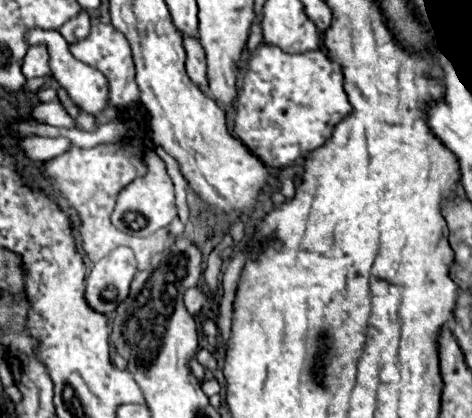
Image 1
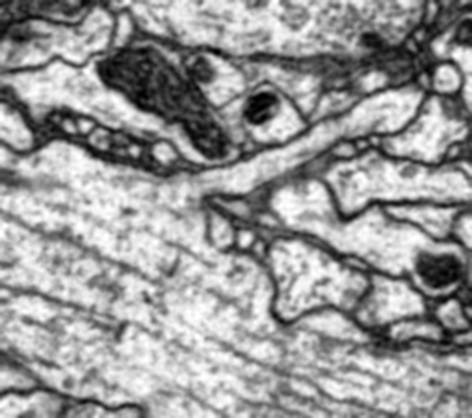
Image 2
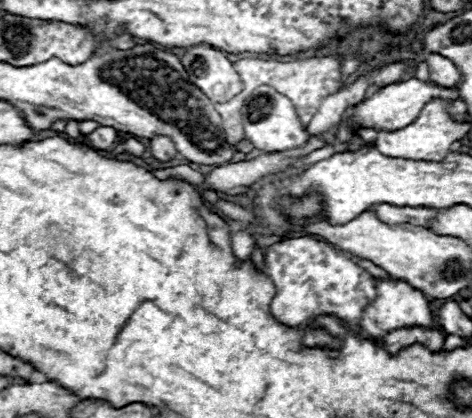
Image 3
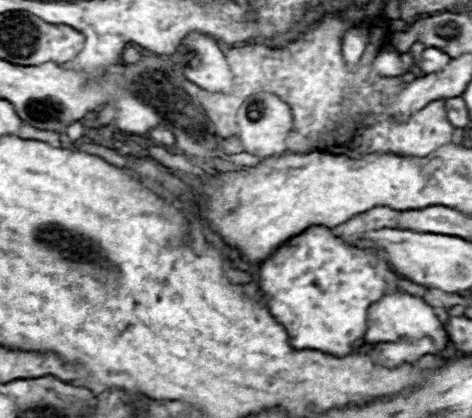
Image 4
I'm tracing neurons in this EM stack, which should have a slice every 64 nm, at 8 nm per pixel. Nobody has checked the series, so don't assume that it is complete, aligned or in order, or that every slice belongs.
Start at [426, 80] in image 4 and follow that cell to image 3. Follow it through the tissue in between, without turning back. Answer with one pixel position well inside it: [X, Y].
[397, 105]

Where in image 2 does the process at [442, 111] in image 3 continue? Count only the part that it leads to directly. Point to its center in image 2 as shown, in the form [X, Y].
[427, 140]

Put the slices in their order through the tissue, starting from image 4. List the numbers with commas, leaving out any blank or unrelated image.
4, 1, 3, 2

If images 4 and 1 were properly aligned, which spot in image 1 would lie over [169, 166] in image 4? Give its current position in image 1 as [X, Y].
[216, 286]

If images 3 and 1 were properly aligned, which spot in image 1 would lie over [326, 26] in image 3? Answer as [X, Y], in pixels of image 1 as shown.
[34, 180]

